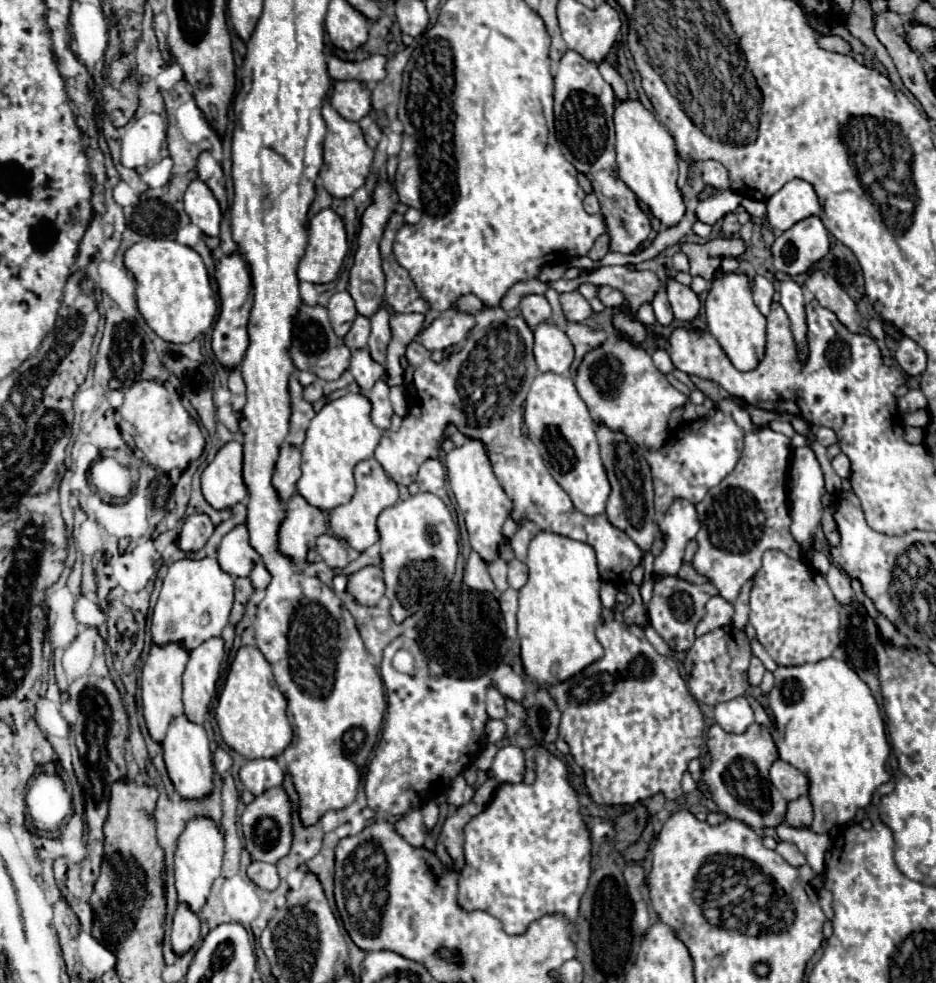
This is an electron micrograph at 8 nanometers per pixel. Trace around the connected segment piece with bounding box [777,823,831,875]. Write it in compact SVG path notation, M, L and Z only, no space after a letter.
M781 823L777 827L777 835L781 841L789 841L799 847L799 851L807 857L807 863L815 871L815 875L823 873L825 851L831 843L829 835L817 835L811 829L795 829L795 827L789 827L787 823Z

